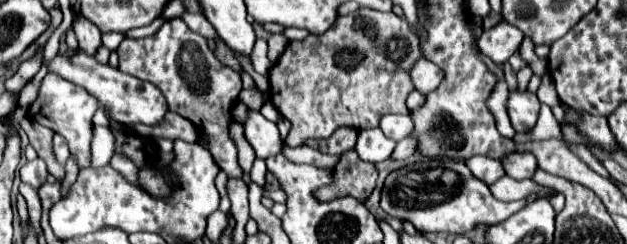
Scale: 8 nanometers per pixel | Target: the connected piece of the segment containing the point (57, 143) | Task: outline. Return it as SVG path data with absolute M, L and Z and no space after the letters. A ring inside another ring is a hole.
M59 135L53 137L53 153L55 153L55 159L59 165L65 165L65 161L69 159L69 149L65 145L65 139Z

